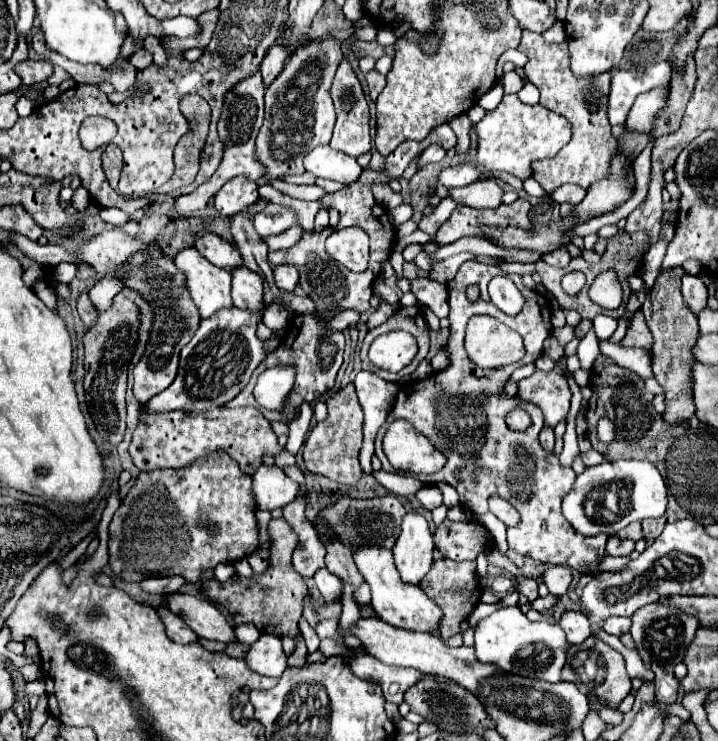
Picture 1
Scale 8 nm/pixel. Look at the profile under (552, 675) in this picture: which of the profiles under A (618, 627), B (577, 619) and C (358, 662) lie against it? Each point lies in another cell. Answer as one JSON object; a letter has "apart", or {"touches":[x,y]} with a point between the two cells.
{"A":"apart","B":{"touches":[564,633]},"C":"apart"}

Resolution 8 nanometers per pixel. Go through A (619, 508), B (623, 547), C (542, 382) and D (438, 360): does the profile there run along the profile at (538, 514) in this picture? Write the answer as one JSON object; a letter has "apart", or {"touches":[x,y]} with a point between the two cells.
{"A":{"touches":[569,522]},"B":{"touches":[606,544]},"C":{"touches":[538,409]},"D":{"touches":[449,361]}}

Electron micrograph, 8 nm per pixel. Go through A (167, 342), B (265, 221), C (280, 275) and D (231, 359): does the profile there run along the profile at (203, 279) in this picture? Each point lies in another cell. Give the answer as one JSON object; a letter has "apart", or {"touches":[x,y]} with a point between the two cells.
{"A":{"touches":[186,287]},"B":"apart","C":"apart","D":{"touches":[216,312]}}

